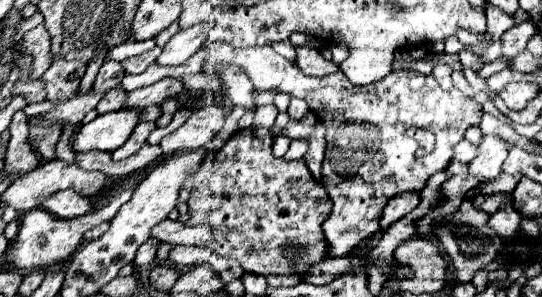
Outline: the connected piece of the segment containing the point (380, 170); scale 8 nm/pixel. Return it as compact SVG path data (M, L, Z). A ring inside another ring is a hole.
M203 44L187 62L179 66L161 66L153 62L139 76L127 74L121 86L131 92L165 76L177 78L185 74L199 74L205 70L207 62L213 62L213 66L239 66L249 76L255 90L277 90L303 98L309 104L309 110L317 112L319 120L327 128L327 150L321 174L323 186L333 202L331 216L323 224L325 240L329 242L329 256L347 256L347 252L351 252L361 240L379 232L379 216L389 198L401 192L421 192L433 174L443 172L449 166L453 146L463 140L467 128L481 124L481 104L459 90L445 92L433 76L401 70L391 72L381 82L355 86L341 70L323 78L307 76L295 62L285 60L271 46L237 48L237 52L225 52L221 48L231 48L231 44ZM407 128L425 128L435 134L437 146L431 156L415 158L417 142L405 134Z

